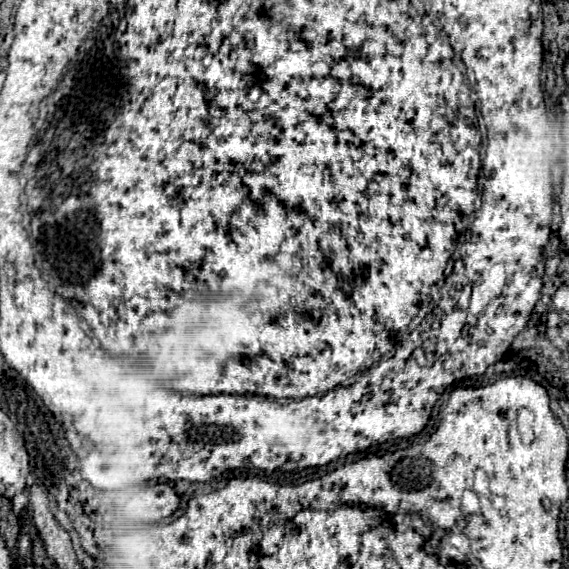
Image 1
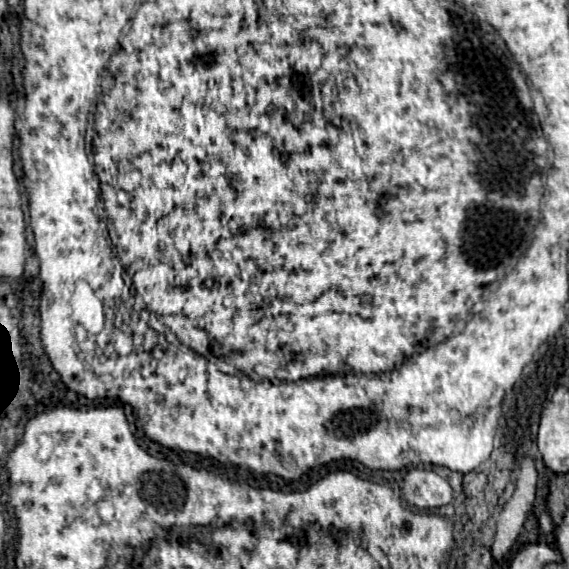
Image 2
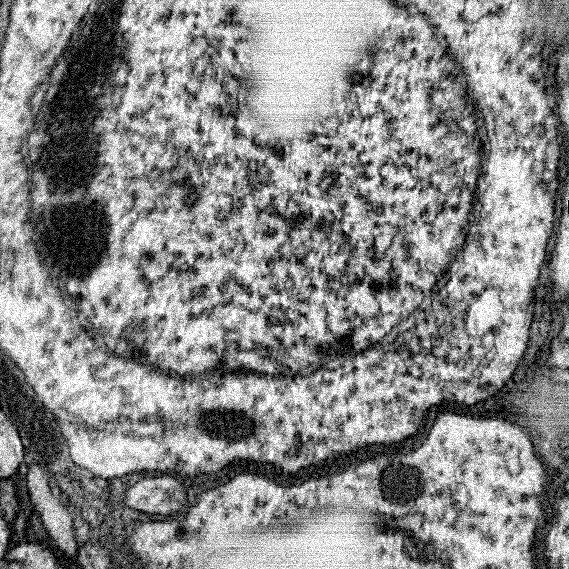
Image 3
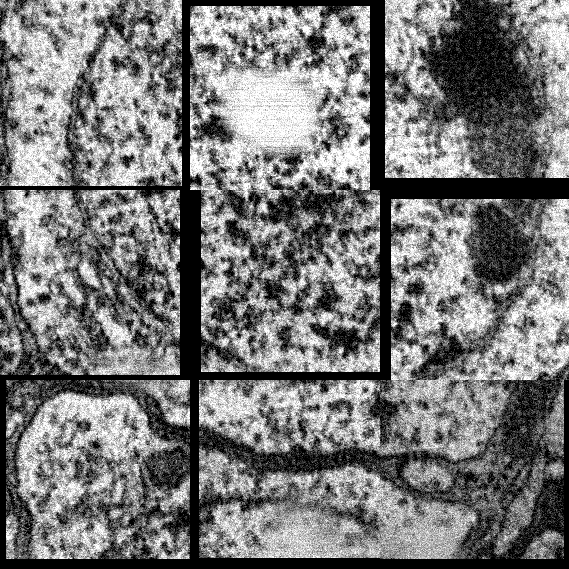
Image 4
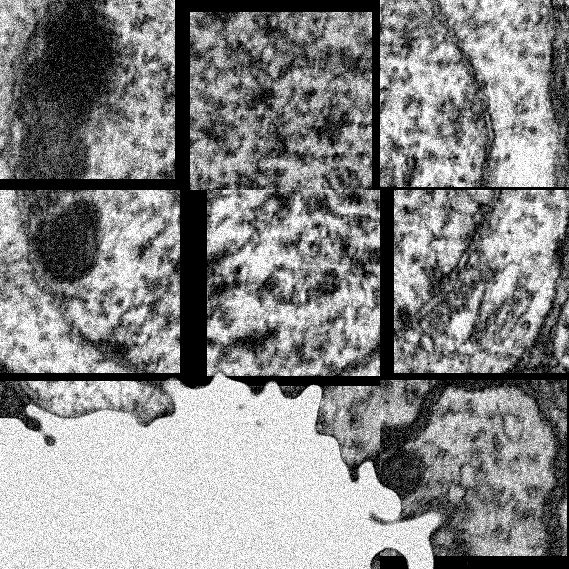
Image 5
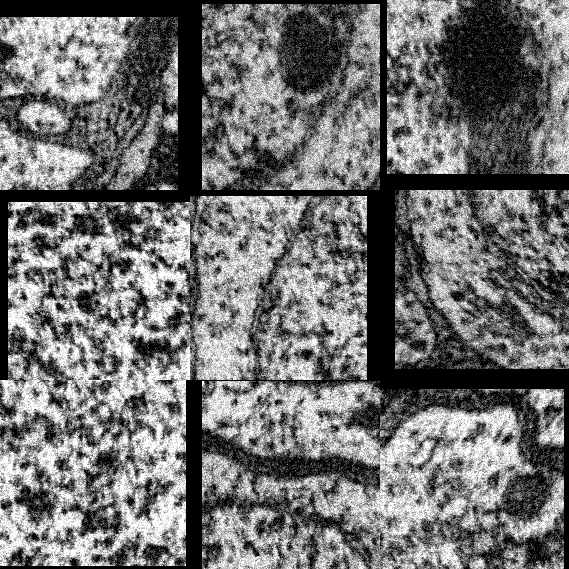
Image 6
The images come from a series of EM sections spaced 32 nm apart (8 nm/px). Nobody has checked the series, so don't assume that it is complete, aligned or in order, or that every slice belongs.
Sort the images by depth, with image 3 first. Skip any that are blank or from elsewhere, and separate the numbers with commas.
3, 2, 1, 5, 6, 4

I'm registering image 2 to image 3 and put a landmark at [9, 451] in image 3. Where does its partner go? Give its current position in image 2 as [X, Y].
[551, 440]

